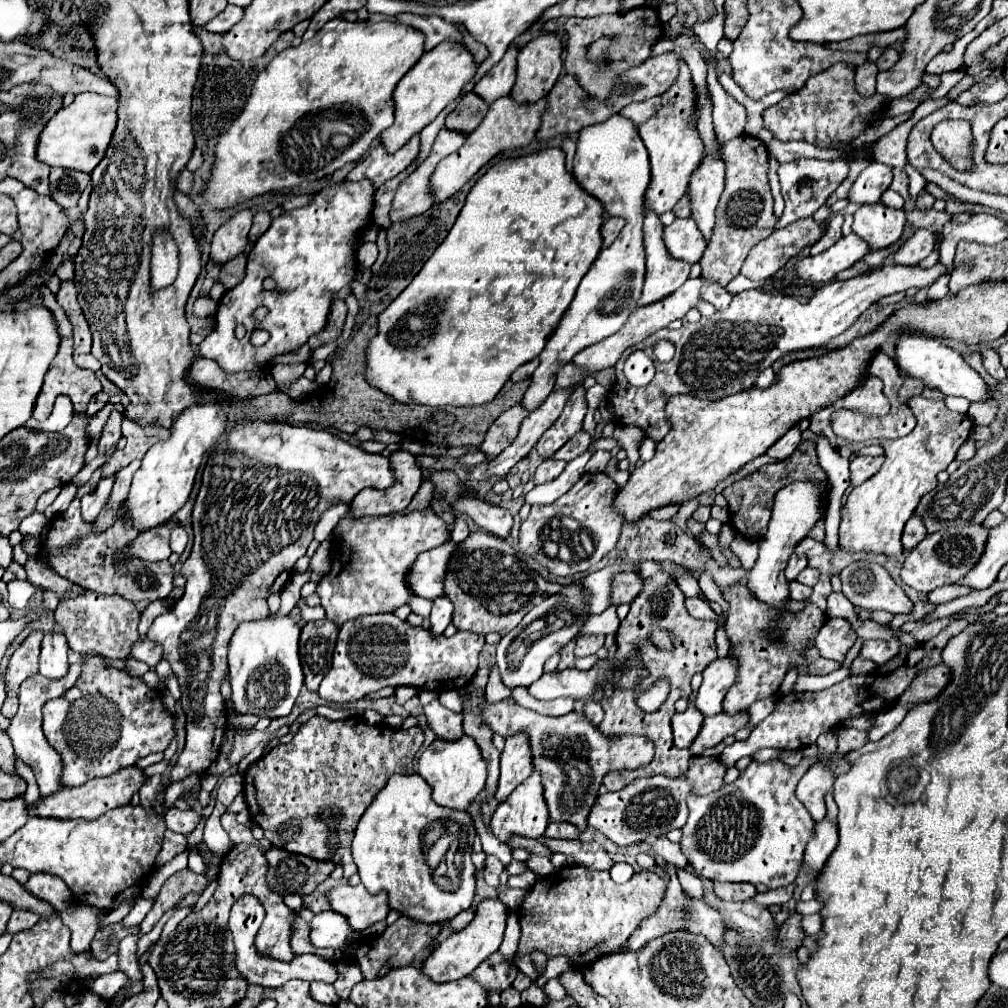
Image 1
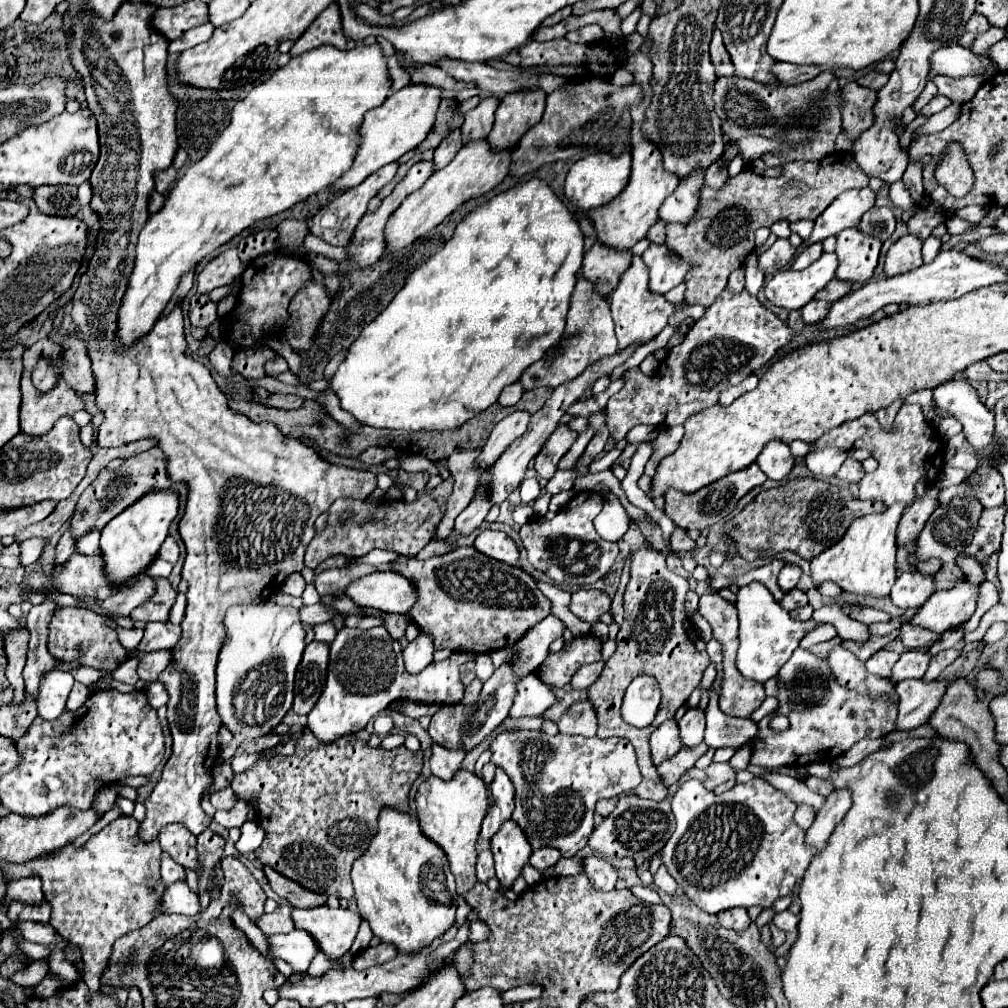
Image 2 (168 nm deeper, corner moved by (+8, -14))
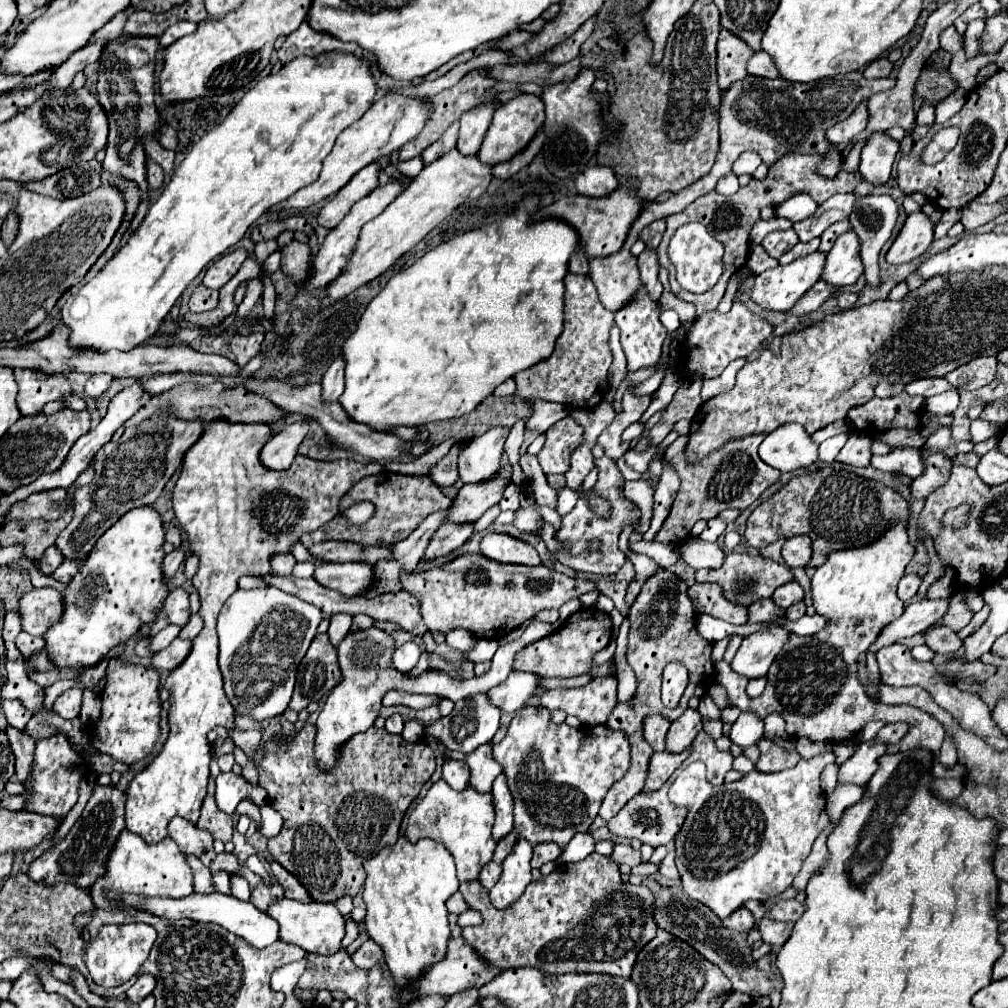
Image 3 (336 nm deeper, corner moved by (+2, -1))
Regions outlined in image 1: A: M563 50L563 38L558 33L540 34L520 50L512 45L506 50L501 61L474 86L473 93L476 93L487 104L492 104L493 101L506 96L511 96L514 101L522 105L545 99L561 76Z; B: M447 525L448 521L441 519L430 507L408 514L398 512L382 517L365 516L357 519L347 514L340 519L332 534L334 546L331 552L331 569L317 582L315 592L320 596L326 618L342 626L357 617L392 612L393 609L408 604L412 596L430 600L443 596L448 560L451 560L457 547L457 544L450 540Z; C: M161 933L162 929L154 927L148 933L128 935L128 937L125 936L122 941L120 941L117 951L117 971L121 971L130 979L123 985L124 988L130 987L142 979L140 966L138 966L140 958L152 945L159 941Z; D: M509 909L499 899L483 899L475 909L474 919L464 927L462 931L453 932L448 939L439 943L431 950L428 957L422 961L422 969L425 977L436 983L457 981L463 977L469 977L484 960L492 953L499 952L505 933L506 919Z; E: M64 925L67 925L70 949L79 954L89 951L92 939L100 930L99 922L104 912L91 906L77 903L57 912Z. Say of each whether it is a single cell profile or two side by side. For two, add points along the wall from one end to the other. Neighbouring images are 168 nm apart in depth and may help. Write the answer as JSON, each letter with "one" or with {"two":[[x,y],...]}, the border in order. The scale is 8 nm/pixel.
{"A":{"two":[[519,50],[516,56],[516,76],[511,88],[511,95]]},"B":{"two":[[449,540],[421,552],[407,569],[405,576],[406,584],[413,595]]},"C":{"two":[[140,934],[136,941],[136,961],[138,963]]},"D":"one","E":"one"}

